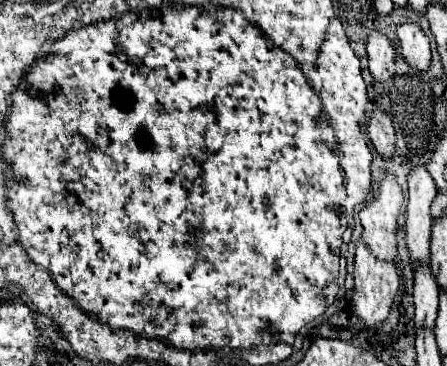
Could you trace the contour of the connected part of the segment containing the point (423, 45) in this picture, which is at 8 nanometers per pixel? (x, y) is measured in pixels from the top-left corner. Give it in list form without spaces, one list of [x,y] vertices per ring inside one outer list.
[[[405,22],[397,28],[397,38],[399,38],[399,52],[403,60],[419,70],[427,72],[431,66],[431,50],[429,50],[429,38],[427,34],[419,28],[415,22]]]

